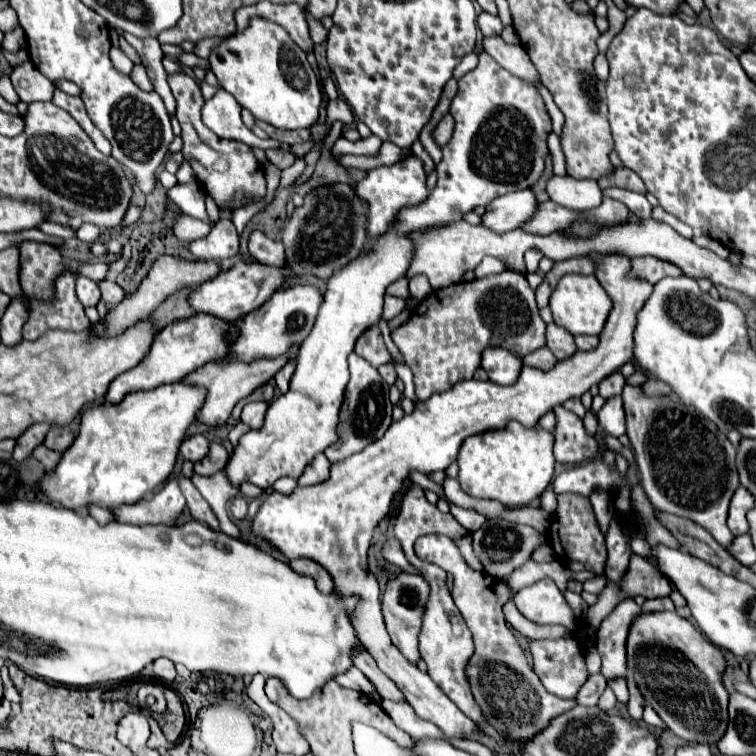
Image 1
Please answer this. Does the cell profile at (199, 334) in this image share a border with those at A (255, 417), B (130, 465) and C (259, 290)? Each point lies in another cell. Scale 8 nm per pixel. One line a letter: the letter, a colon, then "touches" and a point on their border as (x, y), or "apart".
A: apart
B: touches (138, 391)
C: touches (213, 315)

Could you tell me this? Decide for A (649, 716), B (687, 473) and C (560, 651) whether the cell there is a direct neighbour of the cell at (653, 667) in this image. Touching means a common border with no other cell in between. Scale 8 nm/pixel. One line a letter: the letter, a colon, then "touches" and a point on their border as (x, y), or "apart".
A: touches (657, 714)
B: apart
C: apart

